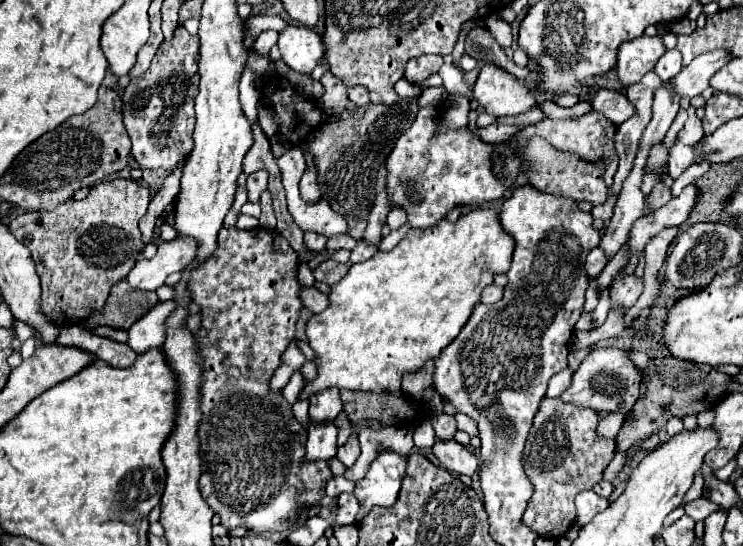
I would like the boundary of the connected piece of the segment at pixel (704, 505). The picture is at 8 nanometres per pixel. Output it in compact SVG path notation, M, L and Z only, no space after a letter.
M702 497L695 501L688 502L688 504L684 506L686 514L696 522L704 520L712 512L718 510L718 508L719 506L717 504L710 502L709 500L705 500Z

